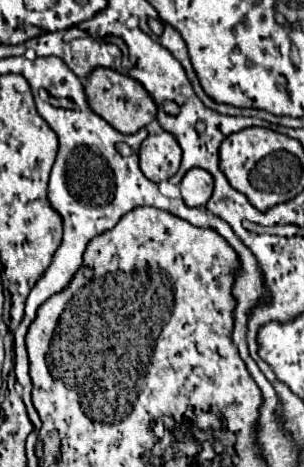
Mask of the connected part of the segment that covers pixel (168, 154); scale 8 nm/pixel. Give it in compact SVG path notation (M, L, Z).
M163 131L159 135L149 135L141 143L139 163L141 163L143 175L147 179L151 179L153 183L167 181L179 169L181 147L179 147L177 139L167 131Z

